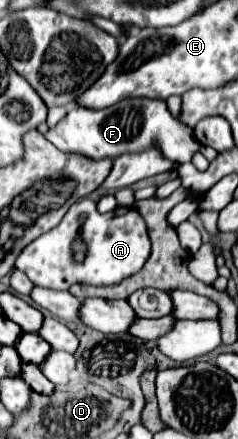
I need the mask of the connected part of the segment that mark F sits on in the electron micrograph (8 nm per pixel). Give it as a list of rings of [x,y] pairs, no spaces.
[[[124,99],[112,107],[94,111],[82,105],[74,105],[72,111],[46,133],[46,139],[52,141],[64,153],[78,153],[88,159],[116,159],[124,153],[140,153],[158,145],[162,155],[172,163],[188,163],[192,155],[200,149],[194,139],[194,131],[174,119],[166,107],[166,101],[160,99]]]

